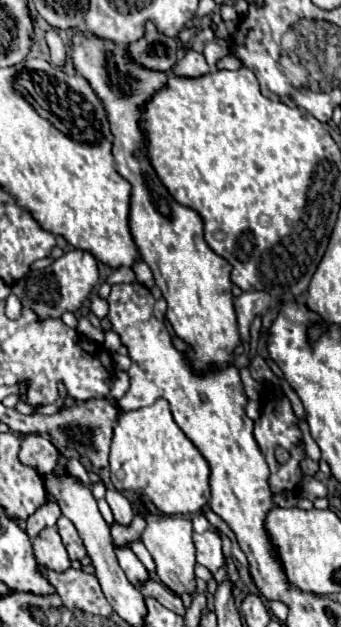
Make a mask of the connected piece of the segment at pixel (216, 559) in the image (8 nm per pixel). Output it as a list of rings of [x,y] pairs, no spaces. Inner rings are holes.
[[[194,533],[194,545],[196,545],[196,561],[204,567],[212,567],[212,571],[218,571],[224,565],[222,555],[222,541],[216,533]]]

